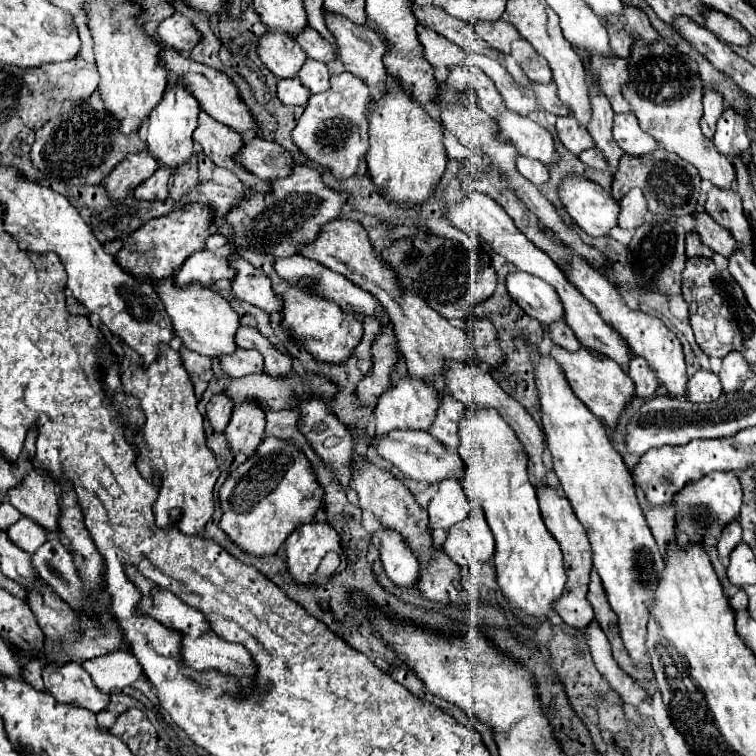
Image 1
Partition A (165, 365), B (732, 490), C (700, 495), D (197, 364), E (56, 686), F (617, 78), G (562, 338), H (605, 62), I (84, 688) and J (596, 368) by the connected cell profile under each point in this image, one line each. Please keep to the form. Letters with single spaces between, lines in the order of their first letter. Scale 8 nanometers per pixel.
A
B C
D
E I
F H
G
J

